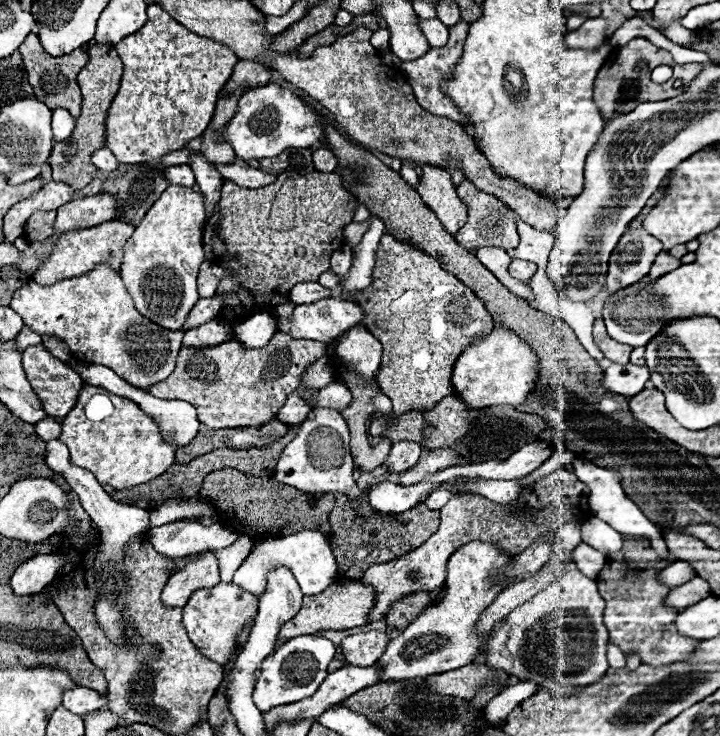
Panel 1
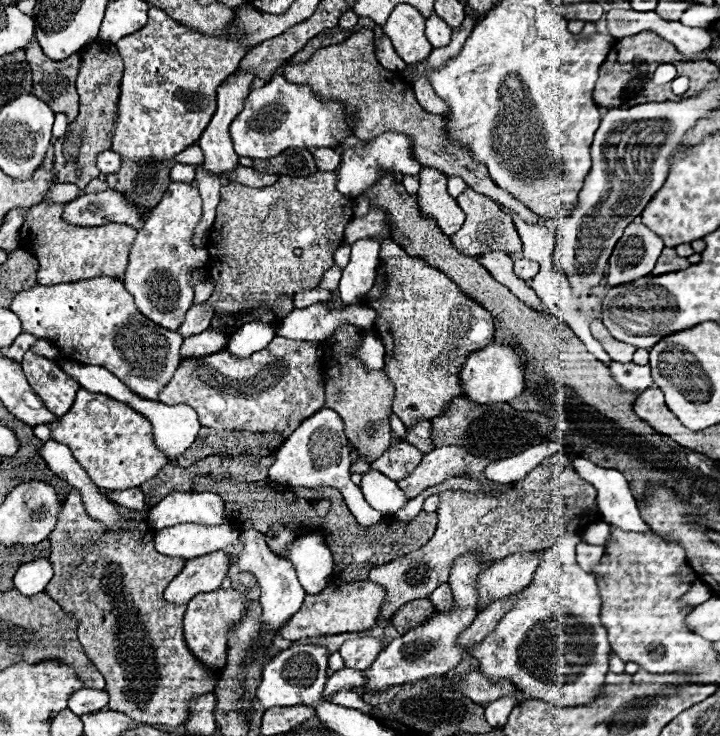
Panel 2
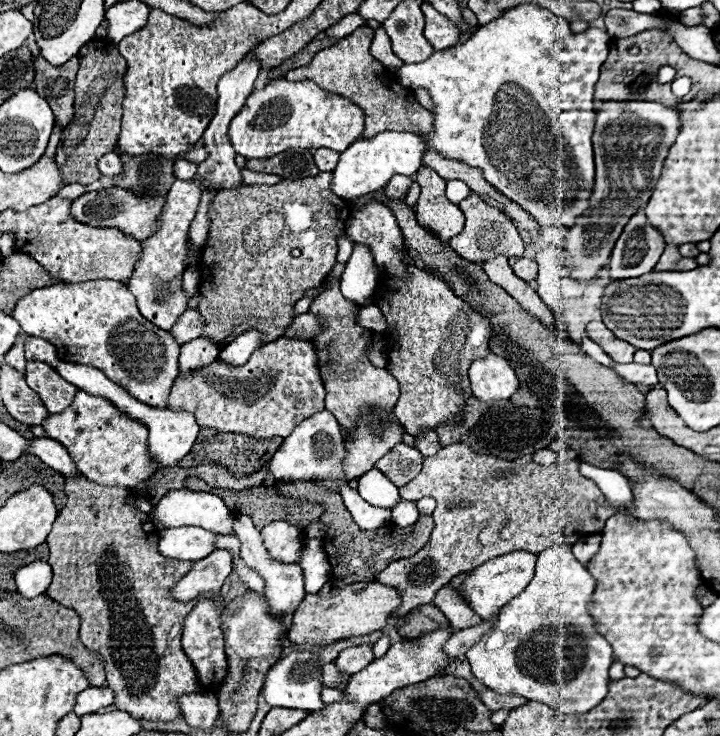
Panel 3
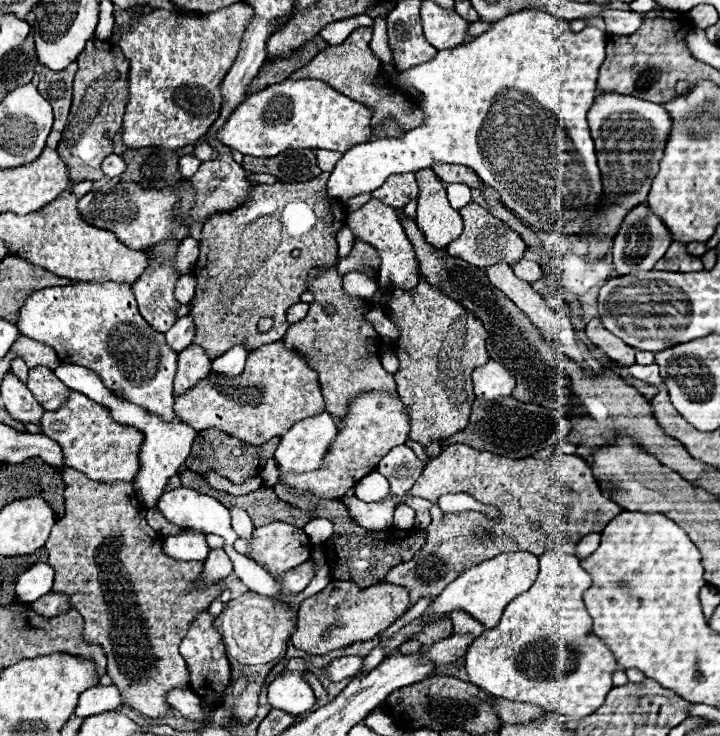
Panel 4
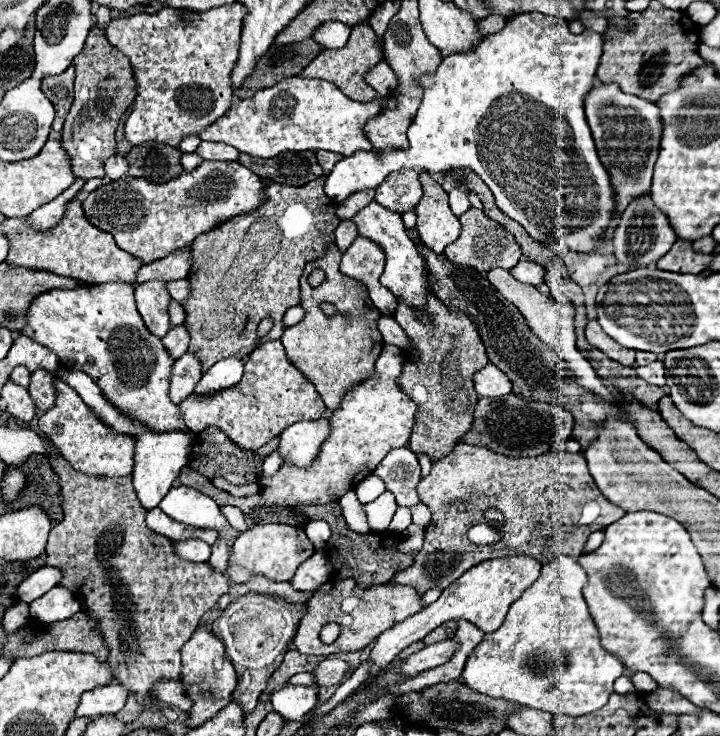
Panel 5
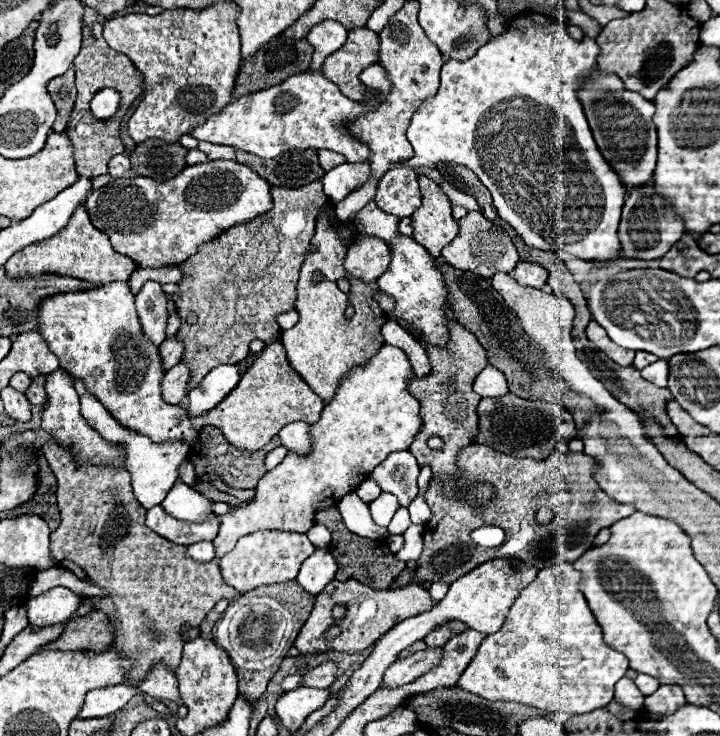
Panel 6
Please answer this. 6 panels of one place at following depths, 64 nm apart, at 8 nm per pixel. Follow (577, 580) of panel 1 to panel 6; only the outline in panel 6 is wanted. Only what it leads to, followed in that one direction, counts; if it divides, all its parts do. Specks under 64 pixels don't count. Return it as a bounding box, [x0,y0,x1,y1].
[456,562,628,714]

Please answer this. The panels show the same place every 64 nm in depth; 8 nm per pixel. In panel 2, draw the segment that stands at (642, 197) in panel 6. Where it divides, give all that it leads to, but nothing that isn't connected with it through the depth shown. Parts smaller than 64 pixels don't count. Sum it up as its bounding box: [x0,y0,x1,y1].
[606,216,662,286]

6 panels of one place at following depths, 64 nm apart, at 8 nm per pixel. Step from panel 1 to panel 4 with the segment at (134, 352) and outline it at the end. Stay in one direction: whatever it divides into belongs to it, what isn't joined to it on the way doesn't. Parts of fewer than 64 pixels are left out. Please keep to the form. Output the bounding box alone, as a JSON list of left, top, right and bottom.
[18,282,178,422]

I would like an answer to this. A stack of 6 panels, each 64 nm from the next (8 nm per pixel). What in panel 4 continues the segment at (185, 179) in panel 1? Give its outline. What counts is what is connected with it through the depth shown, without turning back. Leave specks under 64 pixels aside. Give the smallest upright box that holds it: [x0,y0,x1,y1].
[178,156,200,178]

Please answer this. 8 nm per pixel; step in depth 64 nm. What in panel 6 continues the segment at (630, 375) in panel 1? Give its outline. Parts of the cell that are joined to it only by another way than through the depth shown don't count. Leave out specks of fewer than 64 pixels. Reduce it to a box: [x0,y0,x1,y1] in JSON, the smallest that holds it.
[640,360,668,388]

